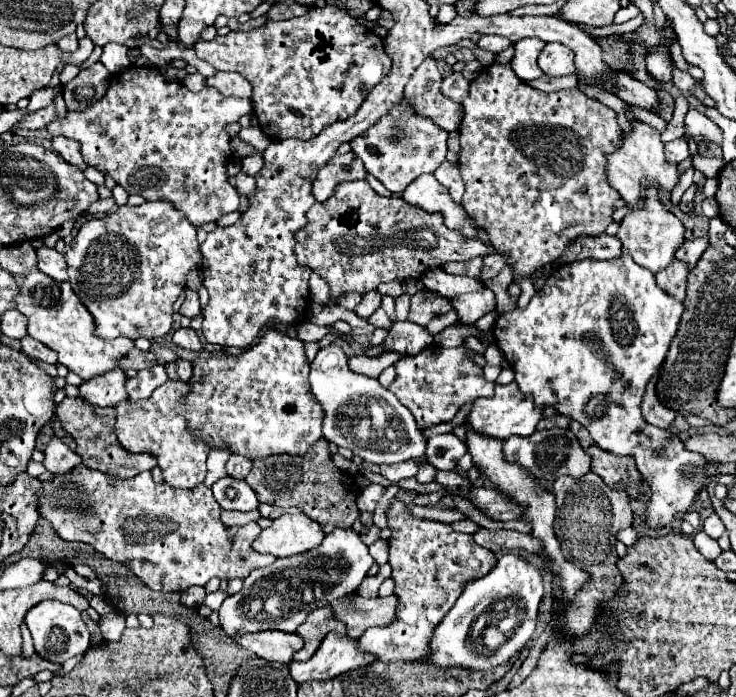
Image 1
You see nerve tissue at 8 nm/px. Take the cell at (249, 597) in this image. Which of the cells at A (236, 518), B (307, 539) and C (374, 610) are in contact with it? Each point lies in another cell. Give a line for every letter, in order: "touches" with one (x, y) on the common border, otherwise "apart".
A: apart
B: touches (303, 552)
C: touches (337, 599)

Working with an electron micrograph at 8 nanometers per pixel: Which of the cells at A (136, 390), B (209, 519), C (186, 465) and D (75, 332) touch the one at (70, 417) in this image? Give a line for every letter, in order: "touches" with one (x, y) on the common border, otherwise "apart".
A: apart
B: touches (110, 476)
C: touches (122, 444)
D: apart

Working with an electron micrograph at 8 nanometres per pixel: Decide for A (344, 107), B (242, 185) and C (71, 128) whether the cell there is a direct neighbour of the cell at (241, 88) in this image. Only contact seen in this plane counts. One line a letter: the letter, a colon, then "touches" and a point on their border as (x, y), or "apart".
A: touches (243, 76)
B: apart
C: touches (225, 95)

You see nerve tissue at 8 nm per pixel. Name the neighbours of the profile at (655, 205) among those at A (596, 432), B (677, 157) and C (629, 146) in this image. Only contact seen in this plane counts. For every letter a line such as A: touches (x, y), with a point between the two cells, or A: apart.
A: touches (637, 263)
B: apart
C: touches (644, 194)

